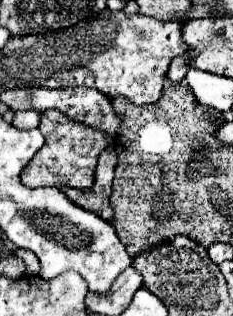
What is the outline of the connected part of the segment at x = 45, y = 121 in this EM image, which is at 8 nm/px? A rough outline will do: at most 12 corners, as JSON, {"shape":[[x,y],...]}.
{"shape":[[42,112],[22,184],[92,188],[108,136]]}

